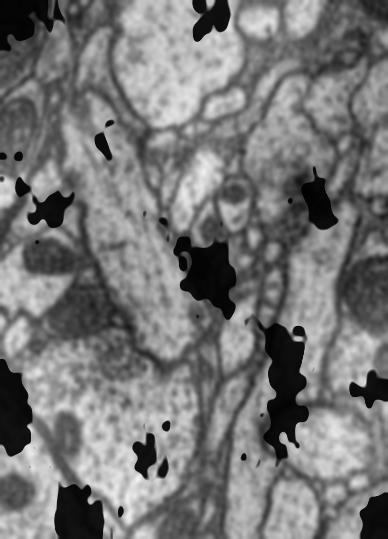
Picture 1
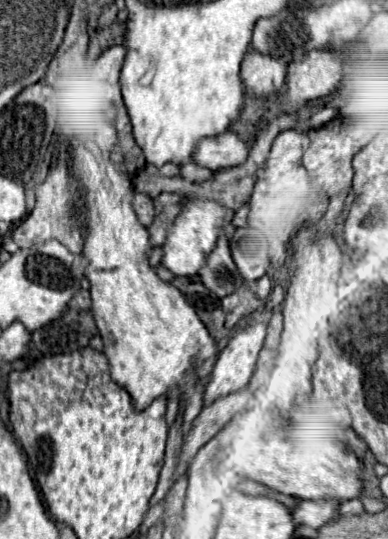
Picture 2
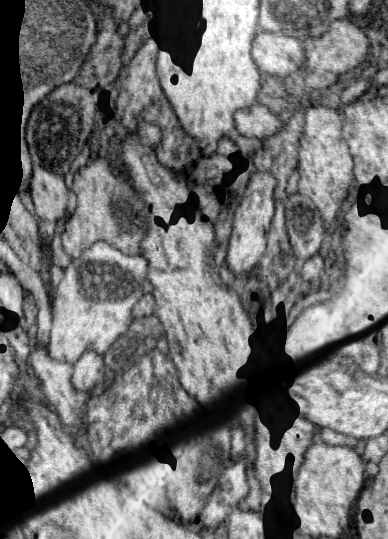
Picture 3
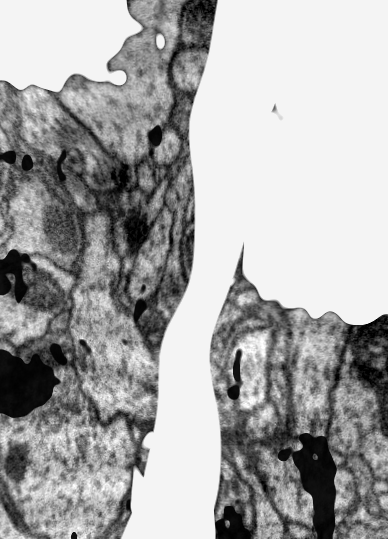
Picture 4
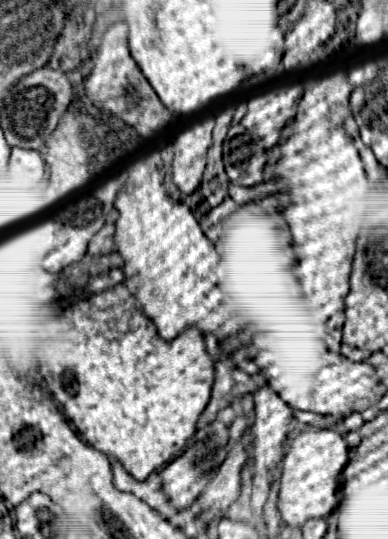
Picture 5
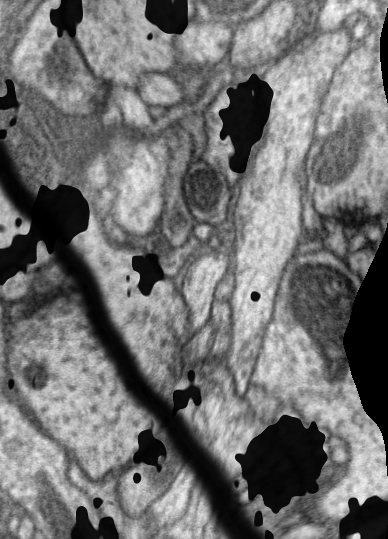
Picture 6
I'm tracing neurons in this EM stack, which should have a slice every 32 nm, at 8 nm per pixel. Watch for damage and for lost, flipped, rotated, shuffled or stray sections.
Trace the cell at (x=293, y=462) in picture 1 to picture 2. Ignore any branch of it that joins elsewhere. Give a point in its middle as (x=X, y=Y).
(x=300, y=461)

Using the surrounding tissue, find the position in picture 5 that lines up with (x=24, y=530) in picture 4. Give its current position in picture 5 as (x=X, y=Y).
(x=90, y=446)

